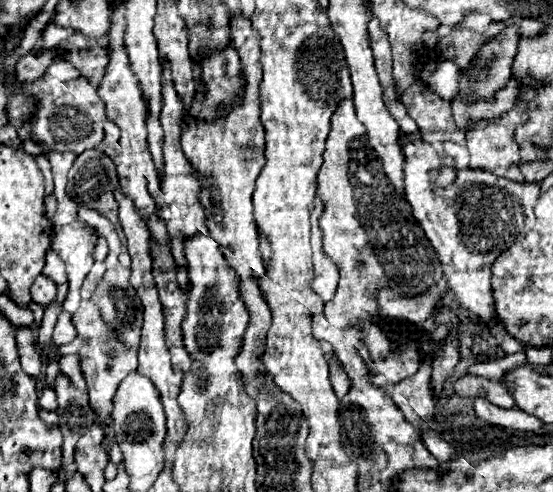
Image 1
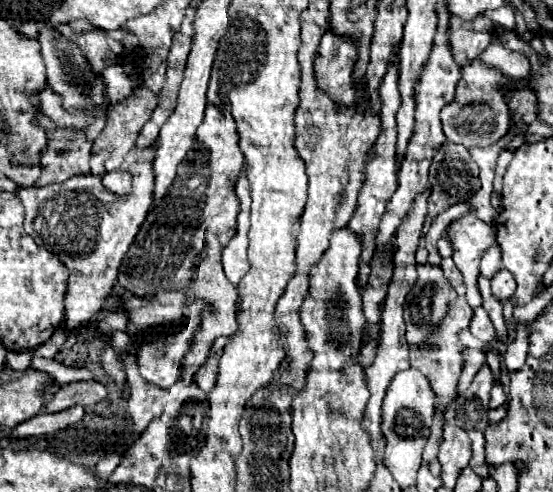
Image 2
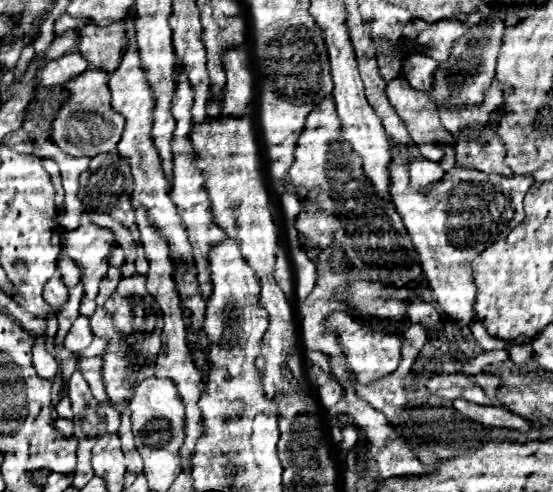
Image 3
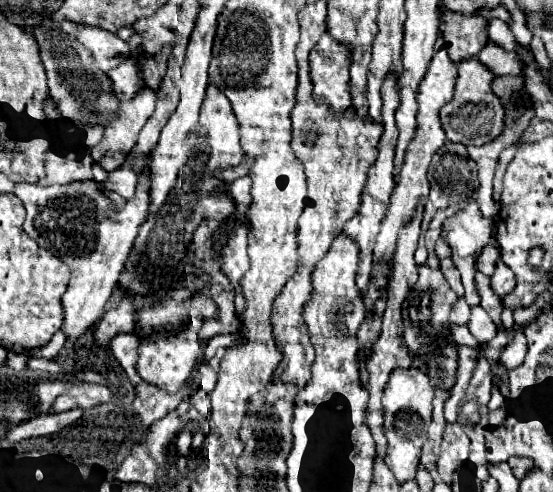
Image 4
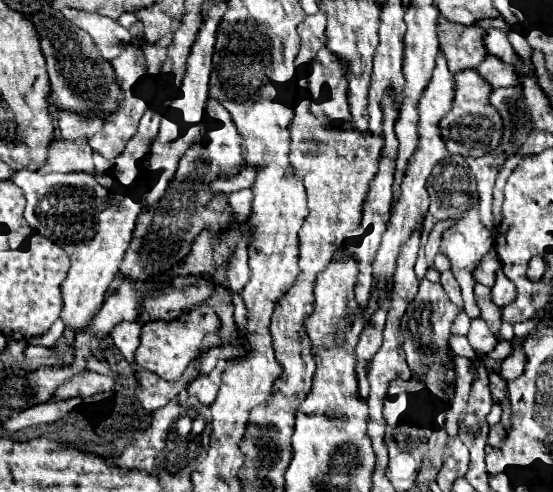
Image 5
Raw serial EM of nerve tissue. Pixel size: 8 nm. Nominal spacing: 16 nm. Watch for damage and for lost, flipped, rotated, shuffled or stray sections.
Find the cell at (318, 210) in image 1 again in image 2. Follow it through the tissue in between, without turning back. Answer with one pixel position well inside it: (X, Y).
(235, 258)

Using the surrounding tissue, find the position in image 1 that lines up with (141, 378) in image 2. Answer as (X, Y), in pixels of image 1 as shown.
(417, 373)

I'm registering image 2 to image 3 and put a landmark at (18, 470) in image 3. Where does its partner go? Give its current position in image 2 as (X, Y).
(542, 460)

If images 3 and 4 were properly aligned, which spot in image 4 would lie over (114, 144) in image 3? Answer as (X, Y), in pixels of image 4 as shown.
(447, 134)

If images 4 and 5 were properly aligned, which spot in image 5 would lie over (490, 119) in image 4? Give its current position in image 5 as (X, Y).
(490, 131)

